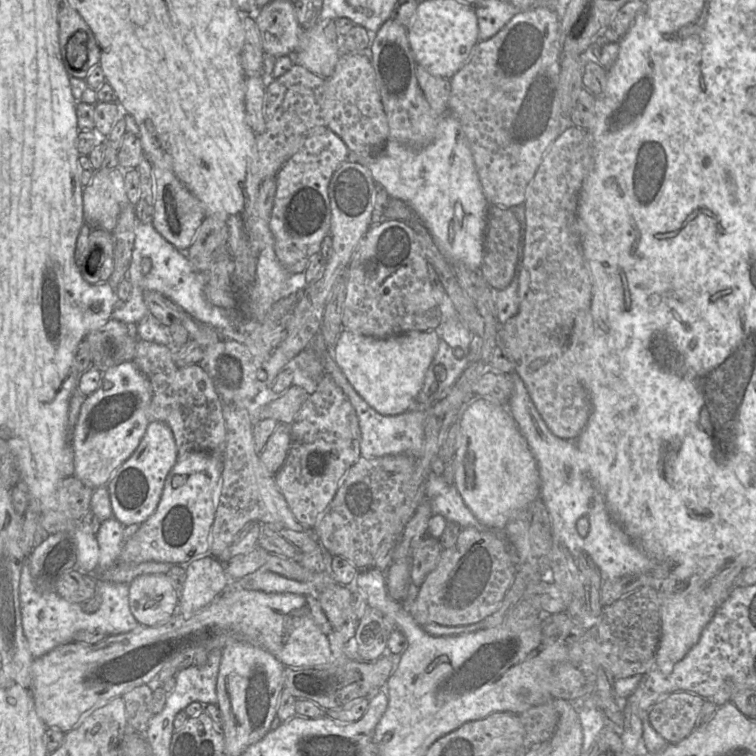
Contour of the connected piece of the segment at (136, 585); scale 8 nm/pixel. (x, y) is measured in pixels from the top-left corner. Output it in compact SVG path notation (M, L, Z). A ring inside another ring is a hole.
M144 574L129 583L130 610L140 626L156 626L178 609L179 591L166 574Z

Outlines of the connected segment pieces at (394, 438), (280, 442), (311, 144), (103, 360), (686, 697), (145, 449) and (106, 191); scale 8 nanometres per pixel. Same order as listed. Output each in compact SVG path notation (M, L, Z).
M334 350L328 351L328 354L326 354L326 373L329 373L335 383L343 390L356 412L361 431L361 457L367 460L394 454L407 454L413 459L421 457L424 445L424 421L428 408L418 407L417 404L415 404L413 407L398 415L386 416L379 414L348 382L334 360Z
M279 423L268 438L264 449L259 453L259 459L265 469L271 474L283 466L291 447L289 424Z
M326 126L313 129L301 149L276 174L277 190L270 215L270 229L274 236L274 250L282 267L290 275L303 272L311 258L320 251L325 236L330 235L331 210L328 186L335 170L349 159L350 151L344 141Z
M109 319L107 323L91 331L84 340L90 346L92 366L104 372L122 362L132 361L132 355L136 347L132 336L137 336L135 325L127 325L114 319Z
M674 692L648 710L654 730L670 744L684 740L696 727L705 699L690 692Z
M151 420L137 449L115 471L106 485L112 516L124 527L140 525L146 521L156 510L165 480L177 460L178 451L171 428L165 422Z
M119 167L96 170L91 182L83 188L84 220L91 228L111 232L128 202L124 171Z

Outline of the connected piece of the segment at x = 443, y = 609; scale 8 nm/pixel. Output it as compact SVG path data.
M473 527L462 528L455 544L442 549L436 567L418 587L416 599L409 610L418 625L466 626L484 620L499 609L513 584L518 565L514 564L509 555L509 543L498 534L496 530L479 531Z

